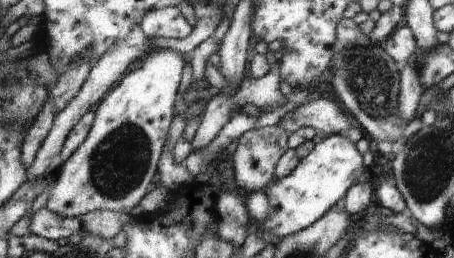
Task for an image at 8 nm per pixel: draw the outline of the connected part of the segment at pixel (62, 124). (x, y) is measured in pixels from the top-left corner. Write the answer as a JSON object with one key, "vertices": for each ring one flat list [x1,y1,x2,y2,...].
{"vertices":[[134,27,130,33,128,33,128,37,124,37,124,39,120,39,120,41,116,41,112,45,112,49,108,49,96,64,91,67,90,75,88,75,88,79,86,82,80,87,78,94,74,97,62,111,58,111,54,123,52,125,52,129,50,129,50,133,48,133,48,137,46,137,44,143,40,149,38,149,38,153,36,153,36,159,32,163,29,168,30,173,29,177,36,179,36,177,44,177,47,173,46,171,50,171,57,162,57,158,62,151,62,145,64,145,64,141,66,141,66,137,70,135,70,131,74,128,74,125,80,121,82,115,90,111,92,105,97,106,104,99,104,95,110,92,112,89,112,85,116,85,118,83,118,79,126,73,126,69,133,61,138,61,138,59,143,60,144,57,154,49,148,43,148,38,145,37,145,34,142,32,140,27]]}

